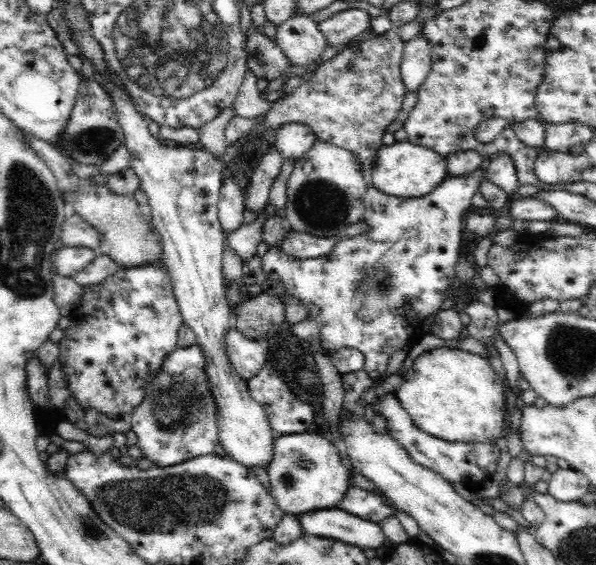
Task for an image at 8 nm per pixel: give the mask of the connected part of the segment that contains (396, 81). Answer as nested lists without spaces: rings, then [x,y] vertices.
[[[390,27],[384,34],[364,38],[353,46],[348,45],[330,60],[322,62],[312,79],[303,81],[291,95],[272,104],[272,110],[264,114],[258,128],[250,136],[230,146],[223,160],[229,162],[229,166],[236,156],[234,150],[260,136],[265,128],[300,122],[310,126],[317,140],[352,151],[360,159],[364,172],[369,174],[374,153],[383,145],[383,130],[393,122],[405,96],[399,69],[405,42],[400,39],[398,32],[398,28]]]

